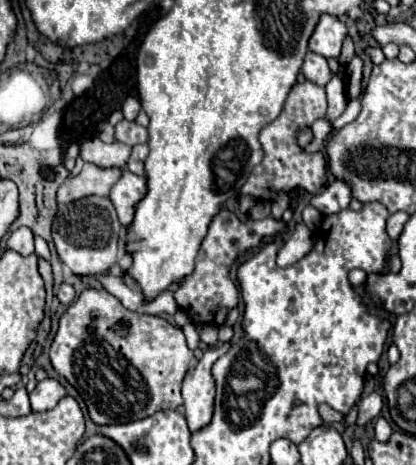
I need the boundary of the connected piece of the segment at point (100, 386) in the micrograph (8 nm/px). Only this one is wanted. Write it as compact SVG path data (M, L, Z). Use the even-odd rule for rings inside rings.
M86 289L68 305L50 347L50 361L82 395L96 425L130 423L156 411L178 409L182 381L198 363L180 327L156 315L128 311L104 289Z

